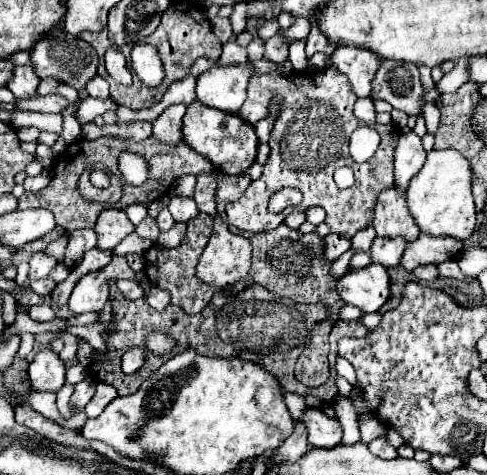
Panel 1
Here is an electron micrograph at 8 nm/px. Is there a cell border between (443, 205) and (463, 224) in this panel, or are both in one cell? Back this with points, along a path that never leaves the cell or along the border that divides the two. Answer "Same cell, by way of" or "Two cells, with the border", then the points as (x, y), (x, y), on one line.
Same cell, by way of (454, 208)

